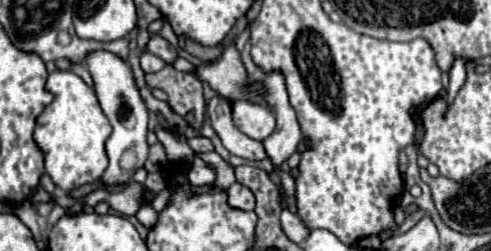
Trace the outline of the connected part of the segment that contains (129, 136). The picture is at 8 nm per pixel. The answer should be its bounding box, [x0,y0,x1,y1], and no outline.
[70,51,149,199]

